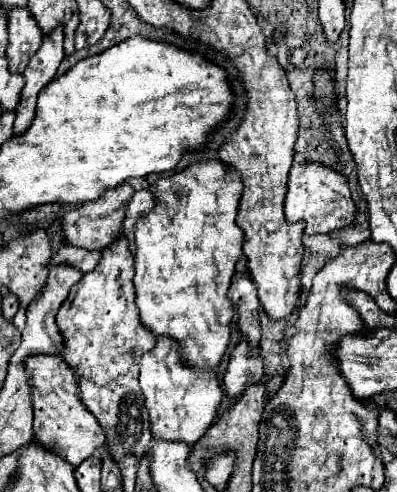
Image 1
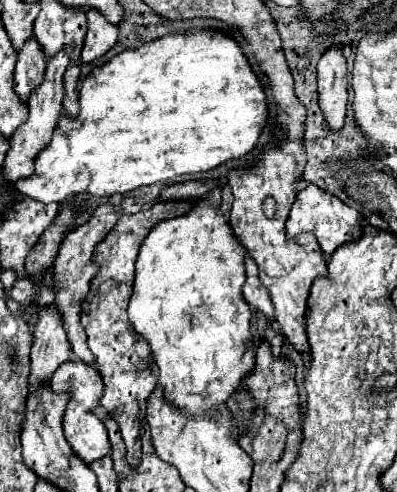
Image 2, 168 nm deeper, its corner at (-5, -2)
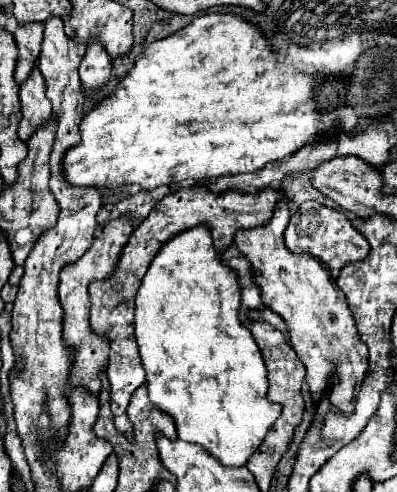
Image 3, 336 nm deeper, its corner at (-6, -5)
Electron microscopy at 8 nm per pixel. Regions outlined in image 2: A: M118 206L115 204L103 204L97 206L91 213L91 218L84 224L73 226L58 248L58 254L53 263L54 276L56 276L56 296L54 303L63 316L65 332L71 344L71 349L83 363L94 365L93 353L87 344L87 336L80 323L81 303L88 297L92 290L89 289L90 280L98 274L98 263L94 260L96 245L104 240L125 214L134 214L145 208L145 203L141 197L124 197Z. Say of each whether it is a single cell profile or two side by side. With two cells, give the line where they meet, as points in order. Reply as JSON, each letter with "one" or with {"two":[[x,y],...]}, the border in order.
{"A":"one"}

